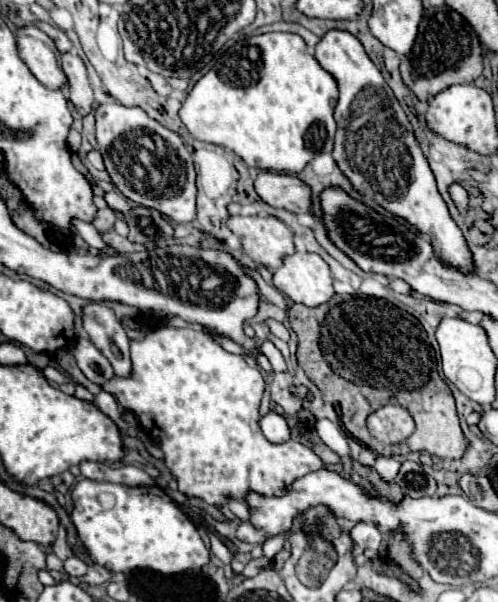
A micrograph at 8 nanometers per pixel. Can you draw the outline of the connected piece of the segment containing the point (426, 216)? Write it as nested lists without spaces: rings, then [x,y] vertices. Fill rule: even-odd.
[[[331,28],[319,38],[315,58],[339,84],[339,100],[335,106],[337,134],[333,148],[333,158],[339,168],[365,196],[373,198],[387,212],[405,218],[419,232],[427,232],[439,260],[445,260],[463,272],[473,272],[467,242],[437,192],[433,172],[419,150],[411,124],[393,90],[381,76],[381,70],[367,56],[363,44],[351,32]]]

